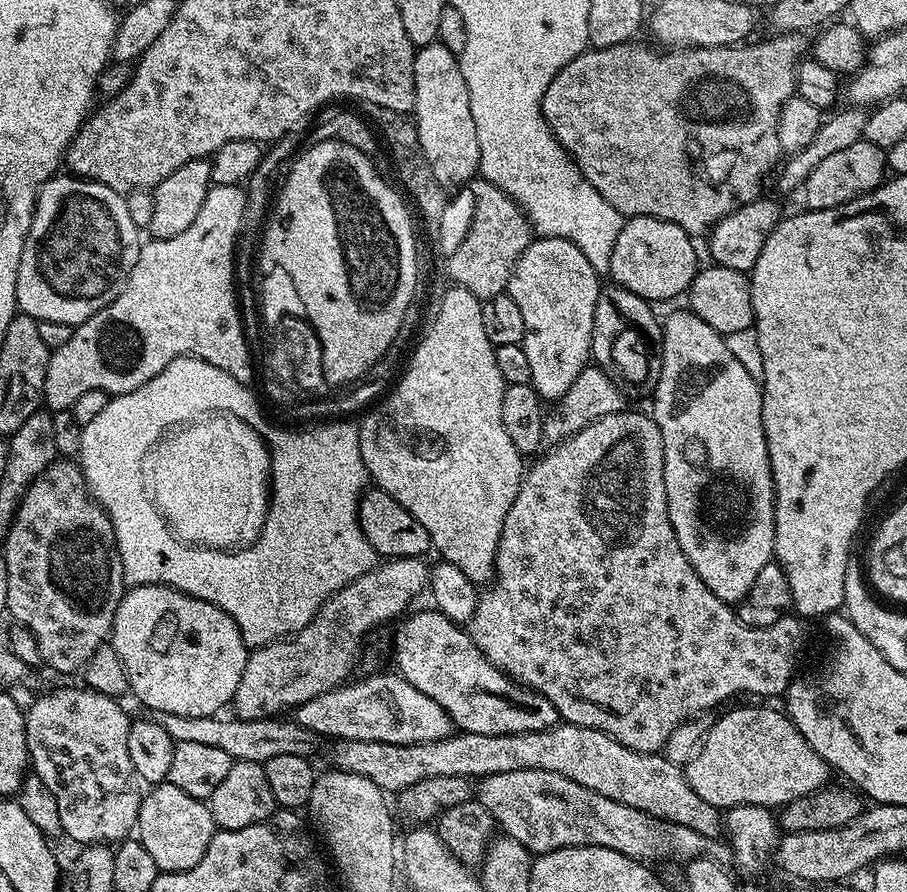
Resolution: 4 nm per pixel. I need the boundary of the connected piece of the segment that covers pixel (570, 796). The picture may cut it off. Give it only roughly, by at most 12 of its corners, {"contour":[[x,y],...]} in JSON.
{"contour":[[550,770],[483,777],[479,802],[533,854],[618,850],[649,866],[723,839],[634,810]]}

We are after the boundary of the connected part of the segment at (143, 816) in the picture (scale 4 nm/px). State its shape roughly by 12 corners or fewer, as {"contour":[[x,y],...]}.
{"contour":[[165,782],[134,832],[161,872],[198,866],[216,831],[207,803]]}

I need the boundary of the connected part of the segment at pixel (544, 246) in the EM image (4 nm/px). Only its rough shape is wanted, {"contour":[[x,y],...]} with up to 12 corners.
{"contour":[[533,239],[506,295],[530,383],[555,402],[589,367],[602,287],[569,240]]}

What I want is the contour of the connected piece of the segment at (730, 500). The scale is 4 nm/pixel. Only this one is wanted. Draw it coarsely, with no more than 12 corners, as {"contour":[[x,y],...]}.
{"contour":[[663,321],[670,522],[736,606],[776,547],[761,381]]}

